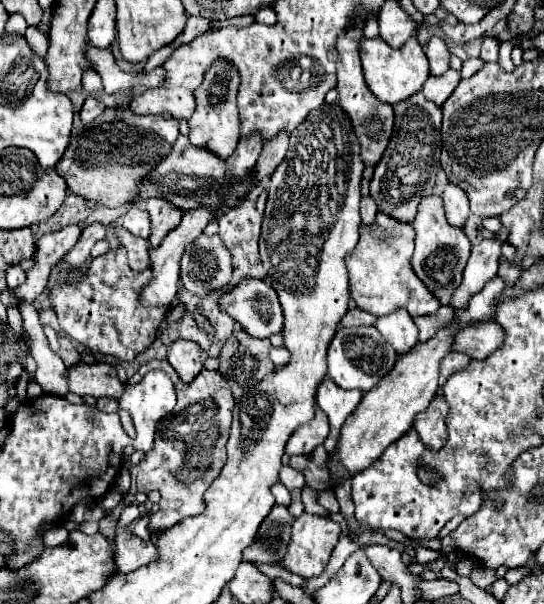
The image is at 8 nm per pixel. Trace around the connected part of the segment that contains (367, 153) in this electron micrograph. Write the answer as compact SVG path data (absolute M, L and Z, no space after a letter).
M358 18L358 22L346 30L346 34L340 34L336 48L338 48L338 106L342 110L346 110L346 116L352 122L354 134L358 136L360 142L360 150L362 150L362 162L364 166L376 166L388 146L390 134L392 134L392 126L394 126L394 112L392 106L388 106L386 102L380 102L366 86L364 76L362 76L362 64L360 64L360 40L362 40L362 26L364 20Z

